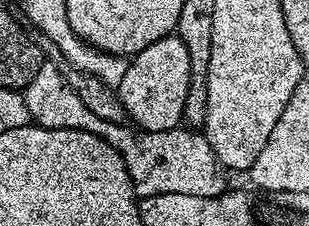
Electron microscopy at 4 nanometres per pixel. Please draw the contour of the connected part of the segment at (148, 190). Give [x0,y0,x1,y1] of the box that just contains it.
[22,61,225,199]

